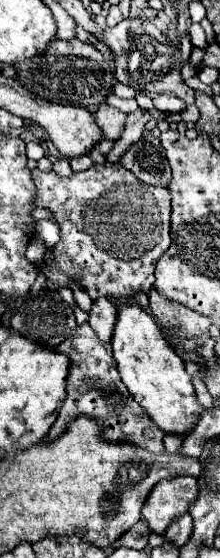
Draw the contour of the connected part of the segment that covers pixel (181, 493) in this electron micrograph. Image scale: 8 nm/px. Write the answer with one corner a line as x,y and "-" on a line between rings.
175,477
157,483
143,505
141,519
149,525
151,533
163,535
167,525
187,513
187,507
197,497
197,479
195,477

